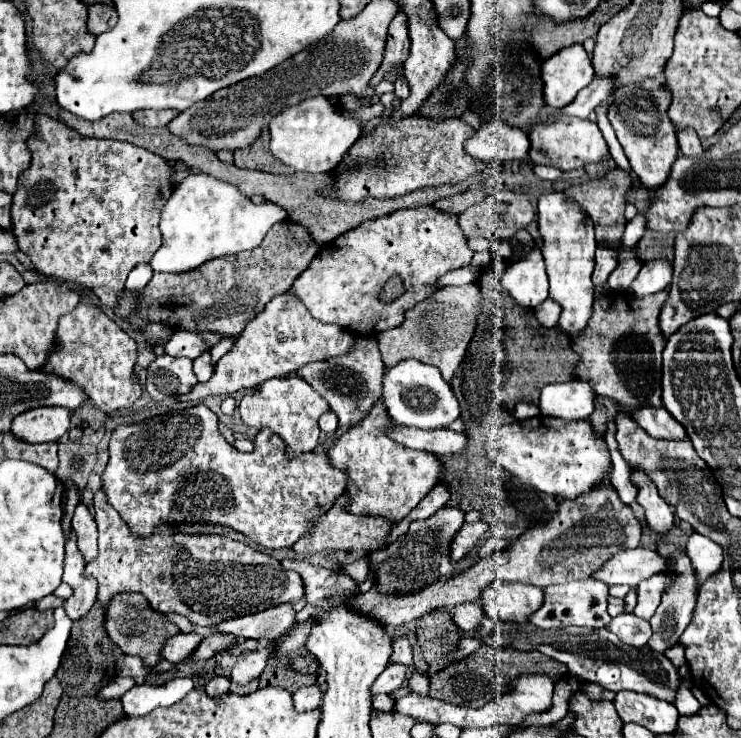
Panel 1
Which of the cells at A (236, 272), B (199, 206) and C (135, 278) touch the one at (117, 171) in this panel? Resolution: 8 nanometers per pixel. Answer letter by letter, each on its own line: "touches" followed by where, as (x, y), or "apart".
A: touches (117, 300)
B: touches (158, 225)
C: touches (131, 270)

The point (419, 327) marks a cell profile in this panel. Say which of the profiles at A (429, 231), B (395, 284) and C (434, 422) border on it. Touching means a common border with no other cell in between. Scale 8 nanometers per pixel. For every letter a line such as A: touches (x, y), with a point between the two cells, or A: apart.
A: touches (404, 314)
B: apart
C: touches (422, 362)

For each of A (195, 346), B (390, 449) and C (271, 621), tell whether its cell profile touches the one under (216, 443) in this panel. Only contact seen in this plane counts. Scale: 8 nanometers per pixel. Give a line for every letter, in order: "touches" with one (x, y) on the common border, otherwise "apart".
A: apart
B: touches (338, 470)
C: apart

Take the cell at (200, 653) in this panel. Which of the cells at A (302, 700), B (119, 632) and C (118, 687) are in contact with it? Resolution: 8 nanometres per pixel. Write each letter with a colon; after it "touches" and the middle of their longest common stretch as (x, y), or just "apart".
A: apart
B: apart
C: apart

